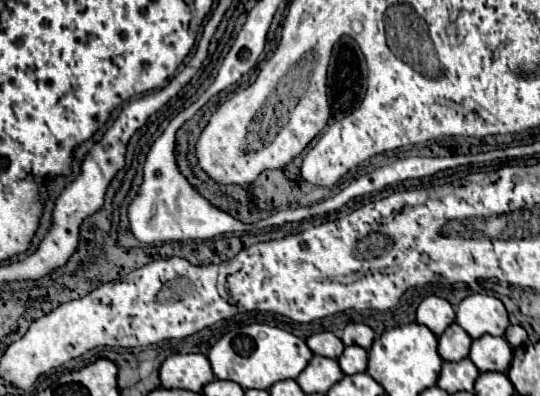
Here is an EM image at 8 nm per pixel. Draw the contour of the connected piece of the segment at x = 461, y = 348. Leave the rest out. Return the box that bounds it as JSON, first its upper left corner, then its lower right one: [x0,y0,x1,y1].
[439,323,473,361]

